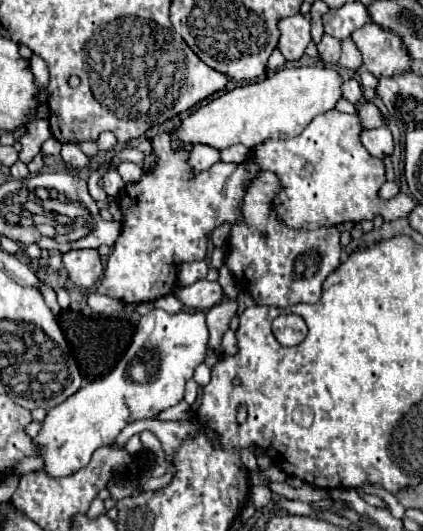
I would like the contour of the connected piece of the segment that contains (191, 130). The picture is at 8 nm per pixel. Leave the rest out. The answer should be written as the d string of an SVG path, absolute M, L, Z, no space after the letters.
M330 66L284 68L262 82L234 88L200 106L174 128L176 142L184 148L206 144L224 150L234 144L244 144L252 150L252 146L268 138L292 138L300 134L312 118L334 108L340 100L340 86L342 78Z

